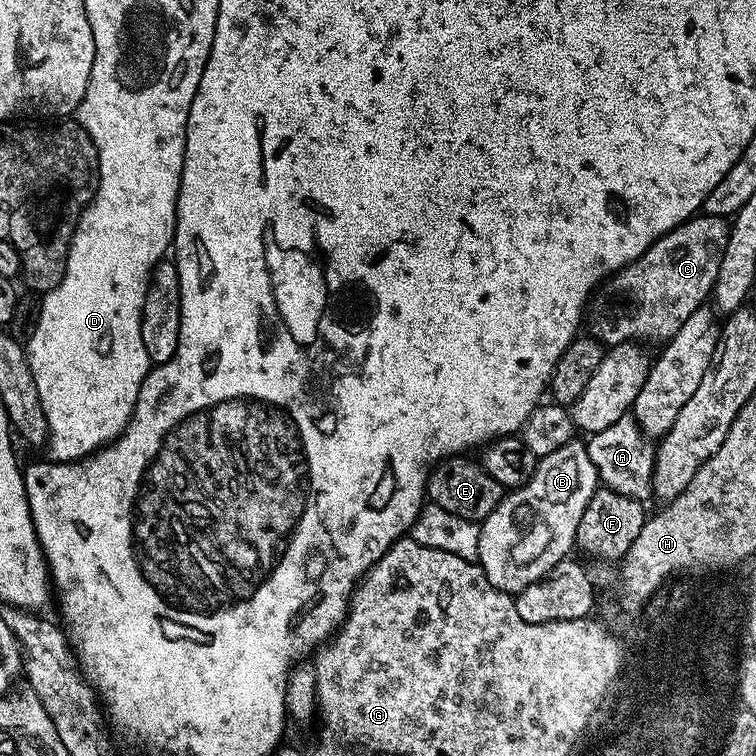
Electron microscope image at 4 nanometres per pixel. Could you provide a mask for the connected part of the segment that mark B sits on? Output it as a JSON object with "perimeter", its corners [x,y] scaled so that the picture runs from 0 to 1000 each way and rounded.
{"perimeter":[[[758,579],[738,590],[738,595],[713,604],[702,632],[689,646],[676,647],[668,653],[659,669],[635,693],[632,745],[640,753],[643,765],[648,765],[659,780],[673,786],[696,780],[696,775],[716,767],[729,751],[747,745],[753,739],[751,729],[763,724],[765,690],[770,690],[770,680],[775,680],[775,669],[791,644],[786,611],[780,611],[776,591],[769,583],[766,587],[765,582]]]}

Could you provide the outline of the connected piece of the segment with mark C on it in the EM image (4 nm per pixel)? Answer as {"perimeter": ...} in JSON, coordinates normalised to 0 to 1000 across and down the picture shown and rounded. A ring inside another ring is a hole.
{"perimeter":[[[922,283],[866,317],[844,343],[810,361],[783,388],[775,409],[776,443],[788,446],[800,458],[853,452],[852,450],[888,450],[892,442],[897,442],[897,437],[902,437],[907,421],[913,421],[918,410],[933,406],[934,398],[940,393],[950,368],[950,352],[955,352],[964,300],[964,292],[956,286]]]}

